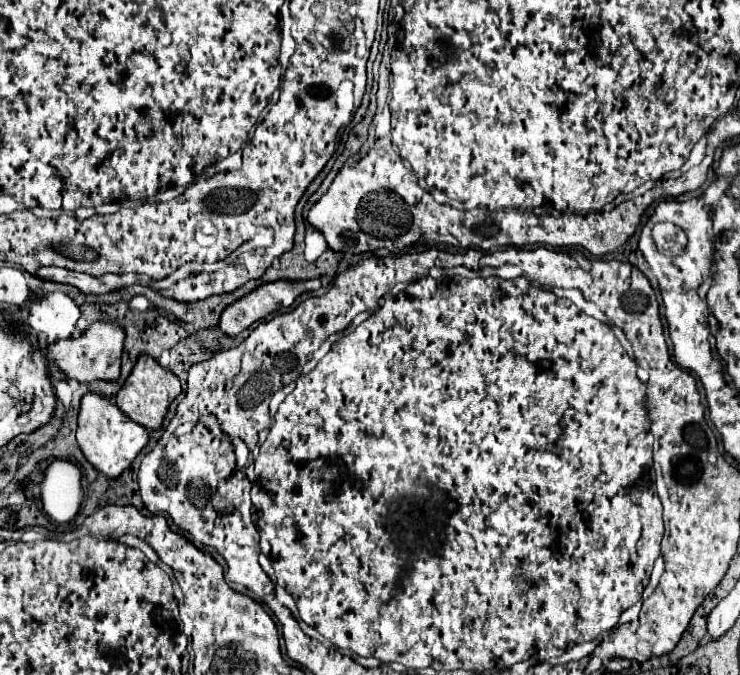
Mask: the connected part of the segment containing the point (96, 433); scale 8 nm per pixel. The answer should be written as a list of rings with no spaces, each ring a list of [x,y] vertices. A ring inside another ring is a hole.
[[[95,391],[83,395],[77,419],[77,443],[97,471],[103,471],[109,477],[119,477],[133,463],[133,459],[147,445],[147,441],[149,431],[143,425],[131,421],[121,409],[117,409],[115,403]]]

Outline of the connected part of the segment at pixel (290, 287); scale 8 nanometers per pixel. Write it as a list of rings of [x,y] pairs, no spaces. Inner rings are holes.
[[[271,281],[263,283],[257,289],[253,289],[249,295],[241,297],[239,301],[227,305],[225,313],[221,315],[219,329],[231,337],[245,331],[255,321],[267,317],[269,313],[291,307],[293,301],[305,293],[319,289],[321,283],[311,281]]]

